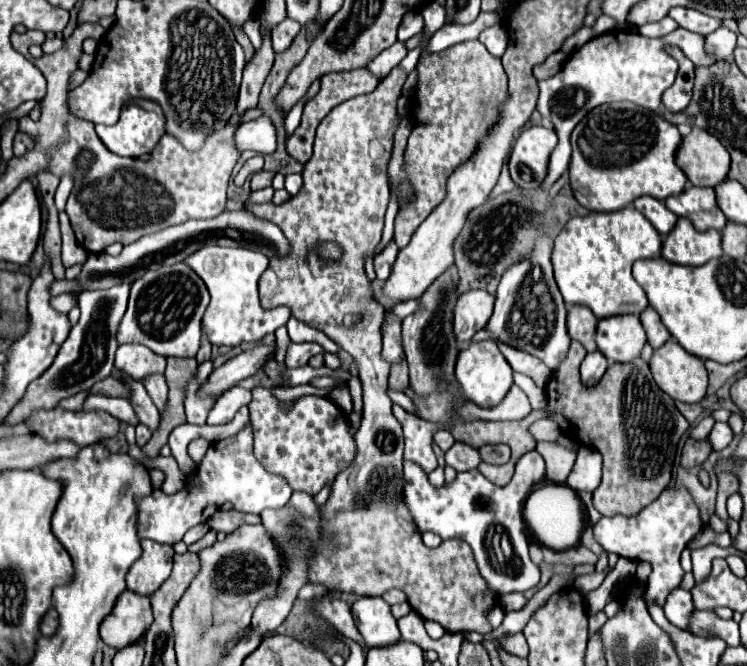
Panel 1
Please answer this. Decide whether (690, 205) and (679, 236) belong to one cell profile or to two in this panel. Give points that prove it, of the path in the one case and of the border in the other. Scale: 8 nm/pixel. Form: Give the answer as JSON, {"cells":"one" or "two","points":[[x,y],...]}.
{"cells":"two","points":[[679,218],[685,217],[685,220],[690,220],[697,232],[708,232],[710,229],[721,232]]}

